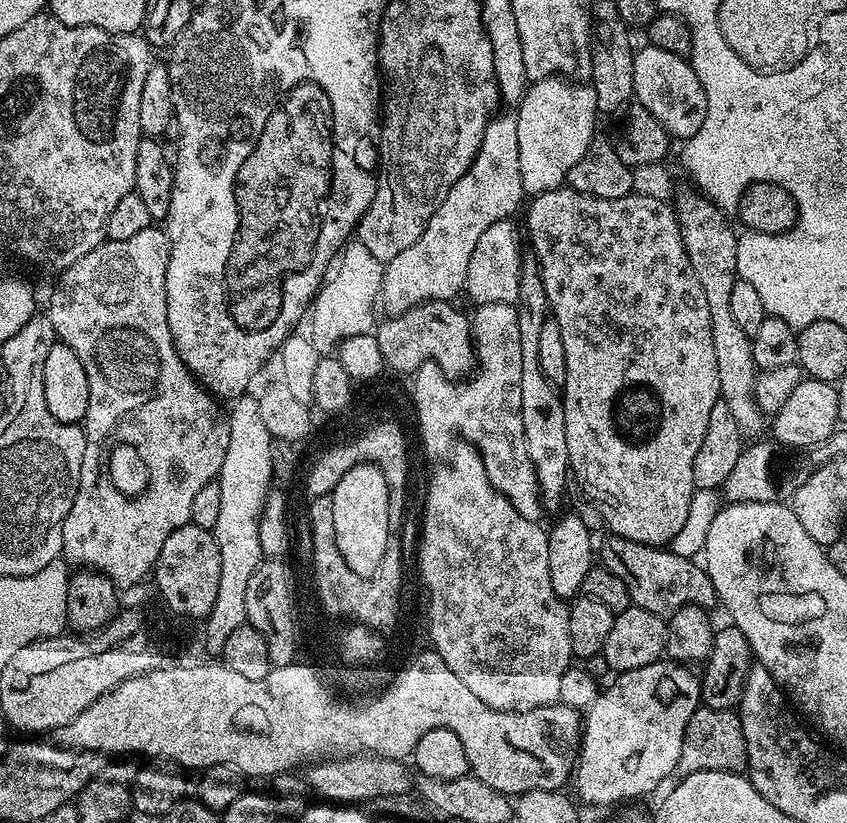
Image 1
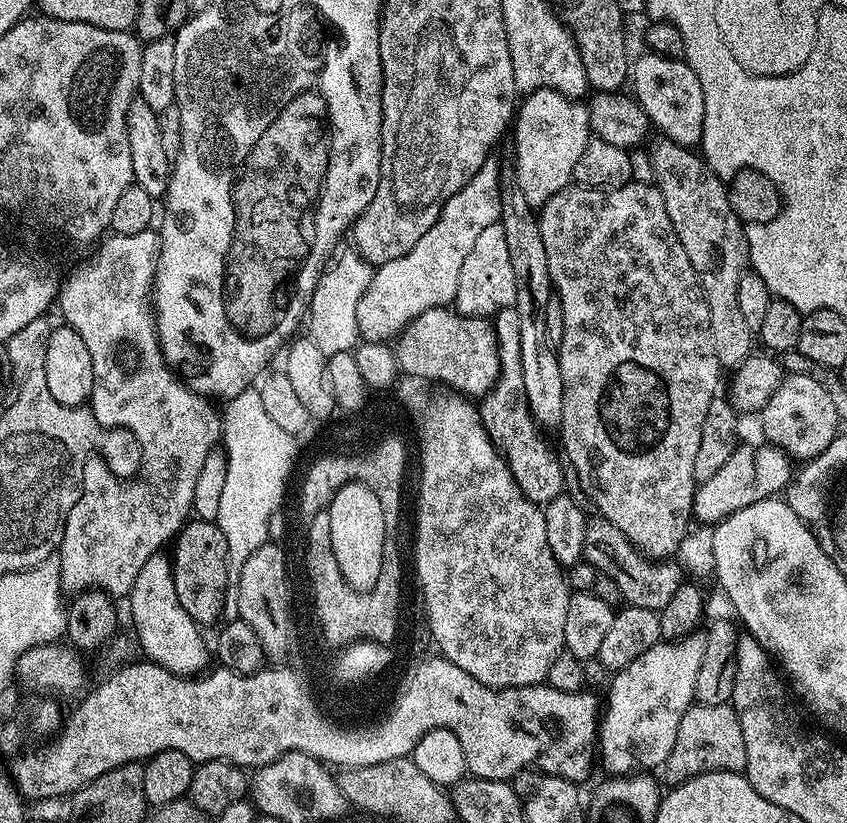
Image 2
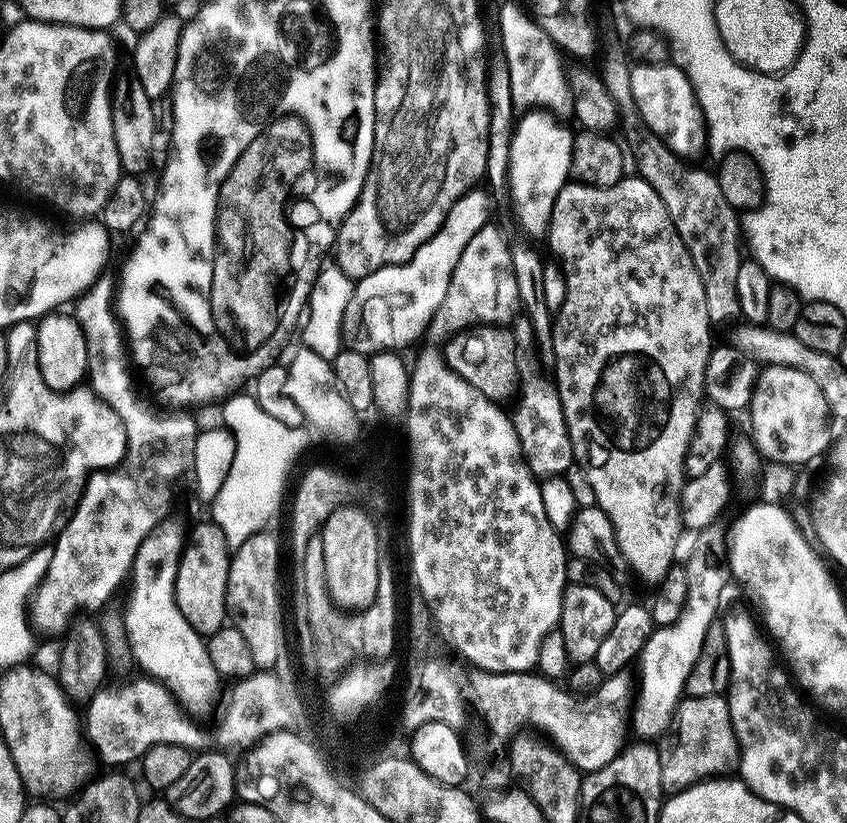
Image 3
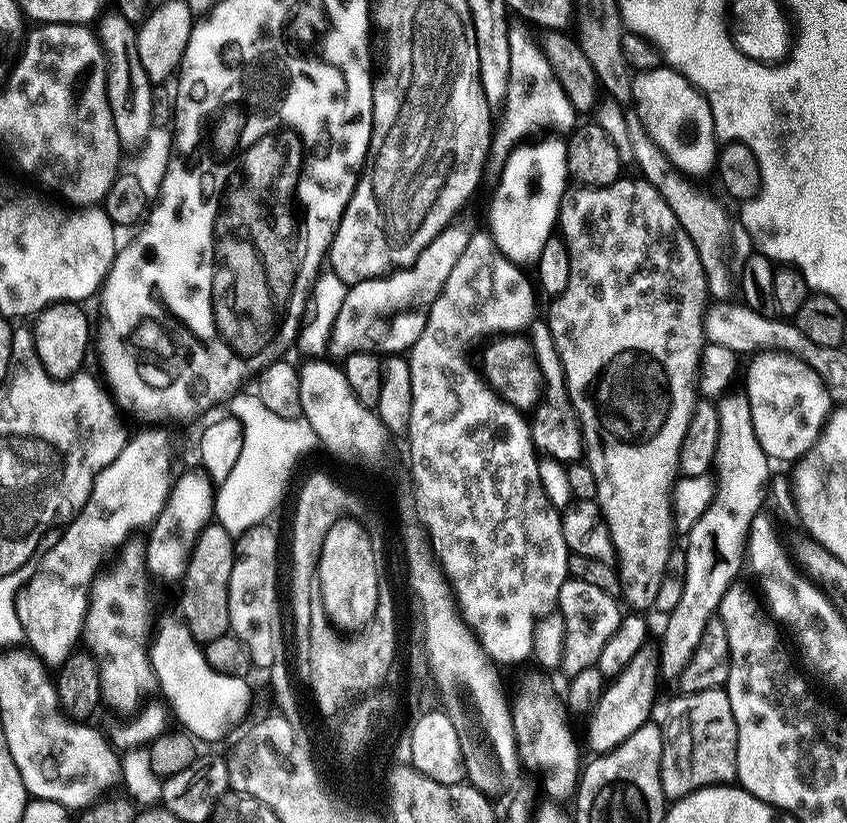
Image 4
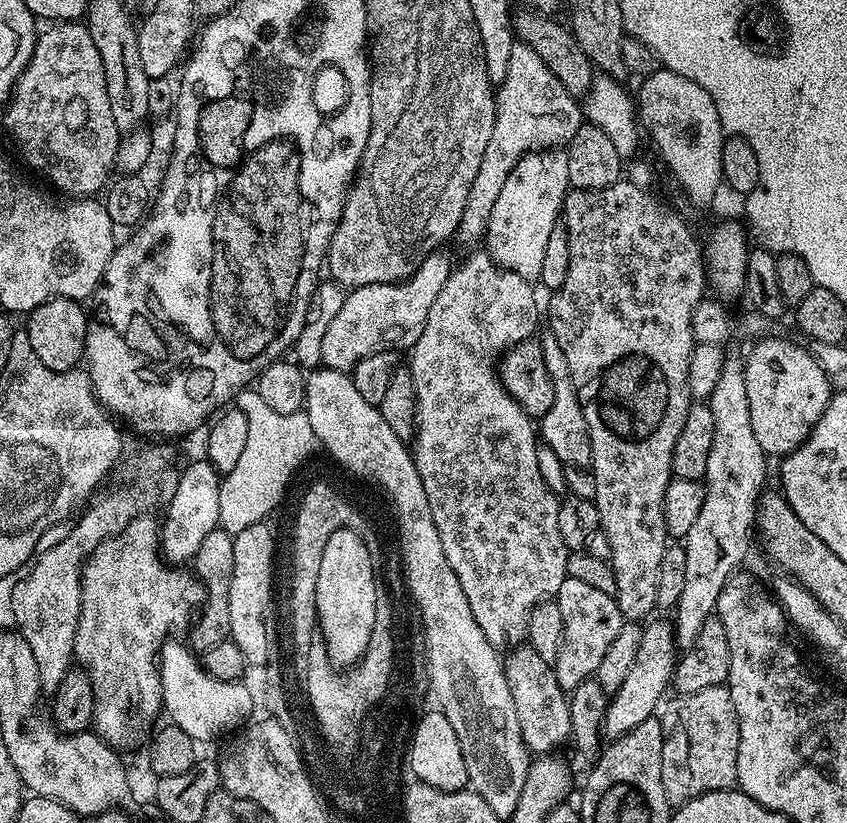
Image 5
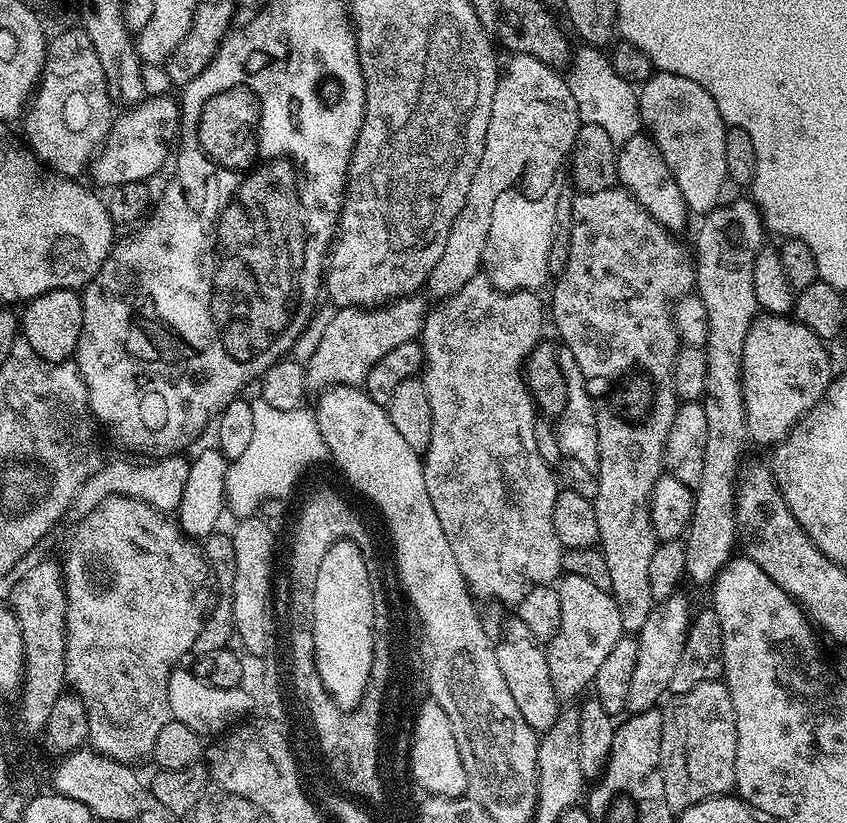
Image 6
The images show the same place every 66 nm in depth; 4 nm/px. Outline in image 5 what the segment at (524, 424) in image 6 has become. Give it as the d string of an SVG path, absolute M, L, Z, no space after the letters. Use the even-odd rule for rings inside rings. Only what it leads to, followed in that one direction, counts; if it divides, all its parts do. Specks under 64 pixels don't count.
M476 250L473 256L468 256L464 264L457 263L452 272L448 275L446 286L442 286L442 294L434 298L434 306L430 306L430 314L426 318L426 326L422 334L416 340L410 349L412 355L412 364L410 371L412 381L416 390L416 418L418 431L415 433L414 455L418 468L418 474L421 475L422 484L425 487L426 498L429 499L430 510L434 518L434 526L442 538L442 546L466 598L470 602L470 610L486 638L492 643L493 648L497 650L508 650L513 646L519 645L528 634L528 616L536 605L543 600L551 600L555 597L556 591L562 586L568 561L568 547L562 542L562 534L558 534L558 510L560 509L560 500L557 493L551 492L542 478L542 470L538 462L538 432L534 427L524 408L516 401L500 382L498 375L498 358L503 356L509 348L516 344L521 344L524 340L533 339L536 323L541 323L542 312L536 309L536 296L532 293L533 285L525 280L523 276L507 272L501 268L490 253L486 250Z

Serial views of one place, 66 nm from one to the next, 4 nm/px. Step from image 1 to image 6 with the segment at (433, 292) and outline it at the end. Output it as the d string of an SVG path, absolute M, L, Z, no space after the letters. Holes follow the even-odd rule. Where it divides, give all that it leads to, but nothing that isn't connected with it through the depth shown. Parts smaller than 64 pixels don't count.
M420 294L401 296L398 300L387 301L383 306L337 307L330 318L330 326L326 326L322 334L322 342L318 342L318 350L314 350L314 358L307 362L309 389L325 390L340 384L363 385L364 379L370 374L370 366L374 366L378 358L402 346L402 342L416 340L421 335L426 315L422 297Z

